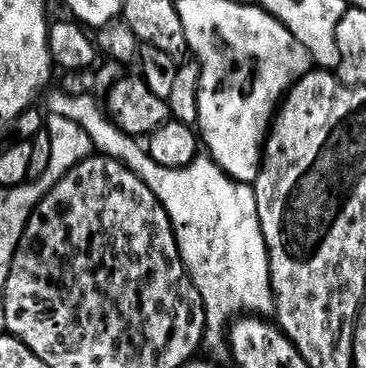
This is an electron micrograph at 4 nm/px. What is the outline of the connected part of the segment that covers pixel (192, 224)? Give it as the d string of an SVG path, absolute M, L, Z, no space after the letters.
M58 89L56 93L43 102L44 109L49 114L75 120L75 124L79 124L79 128L84 128L87 136L91 136L91 144L98 155L122 162L131 172L140 176L143 184L153 187L153 191L160 197L167 216L173 221L173 231L177 237L177 247L183 264L188 268L195 288L199 288L199 296L205 305L204 345L224 347L231 323L242 316L272 315L277 309L277 299L273 296L269 249L265 243L263 228L259 224L259 208L252 185L248 182L236 182L208 156L199 156L183 168L163 168L155 164L155 160L151 160L148 149L138 139L117 129L106 107L102 103L100 106L93 94L71 96L62 89Z

